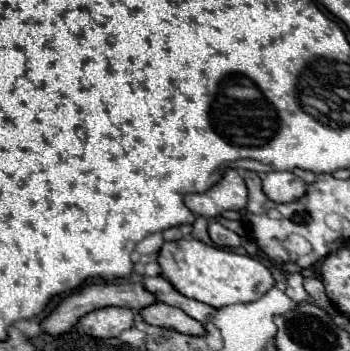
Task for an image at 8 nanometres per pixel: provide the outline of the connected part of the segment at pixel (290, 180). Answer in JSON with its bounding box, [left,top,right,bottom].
[263,172,305,202]

